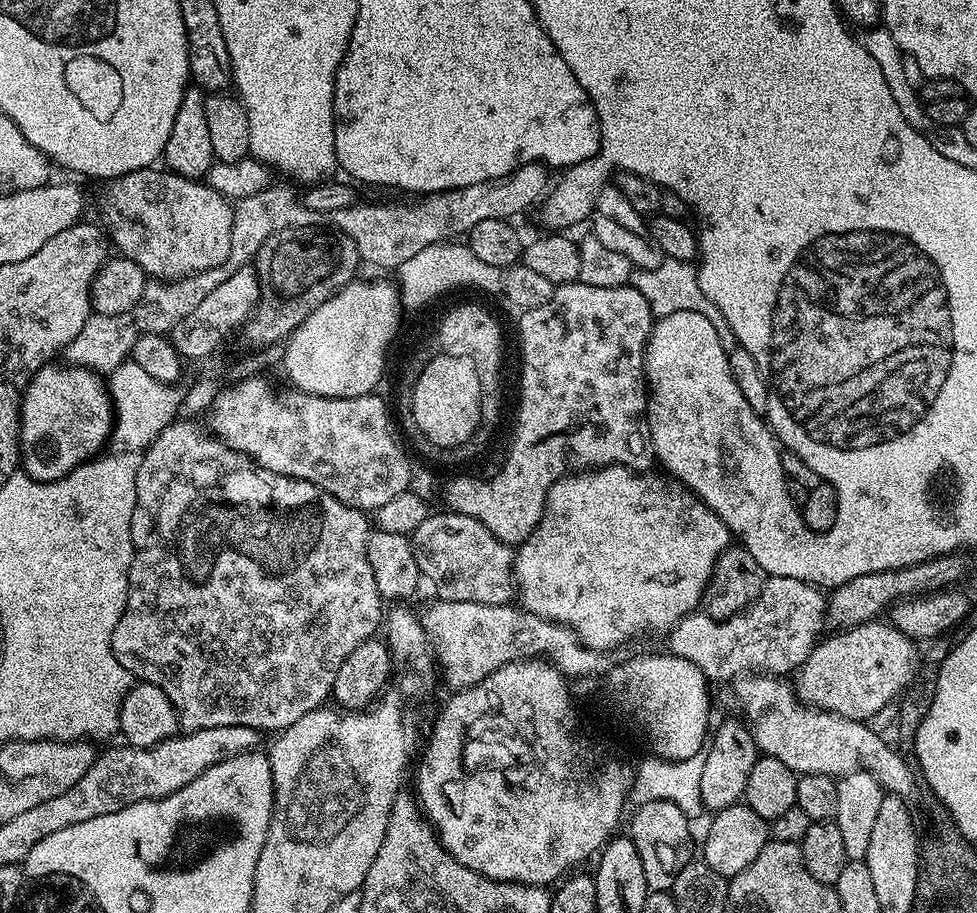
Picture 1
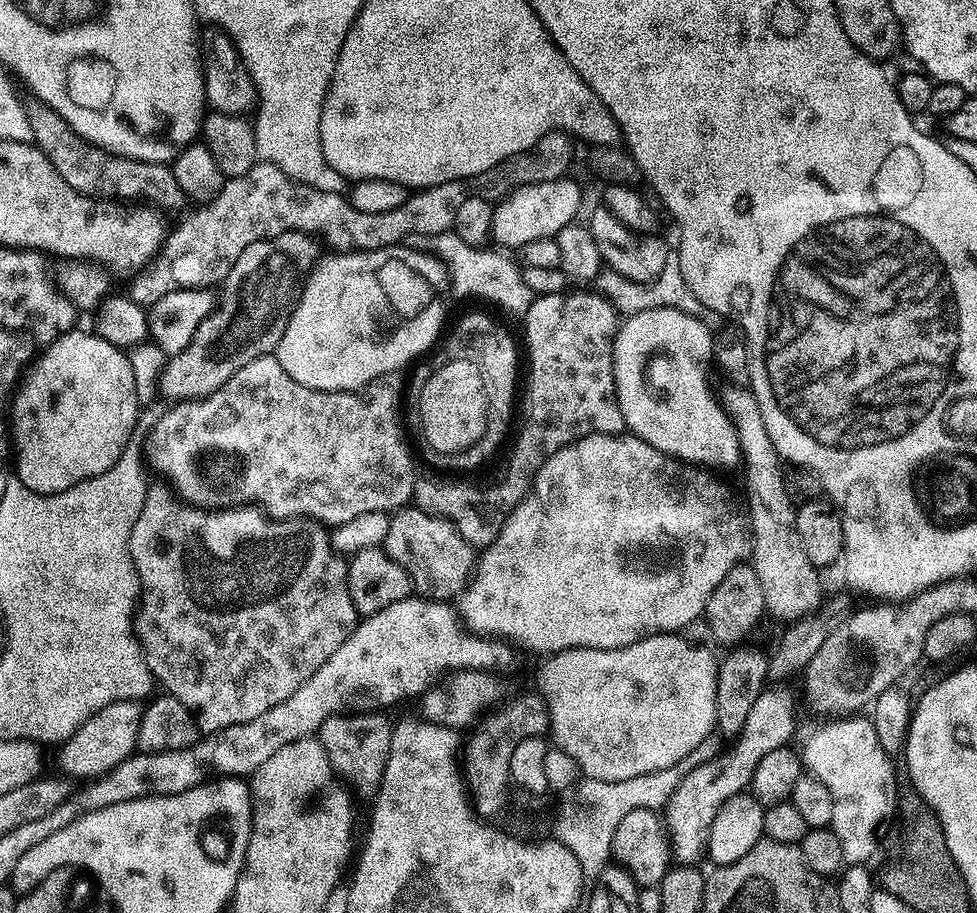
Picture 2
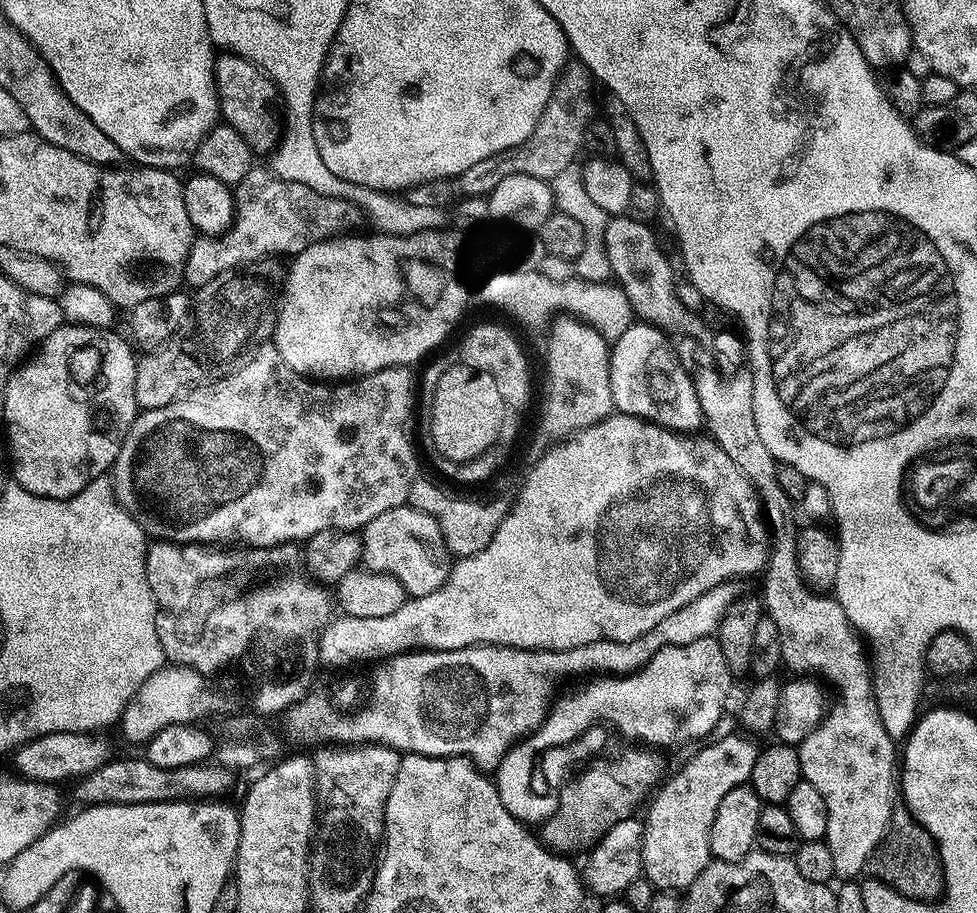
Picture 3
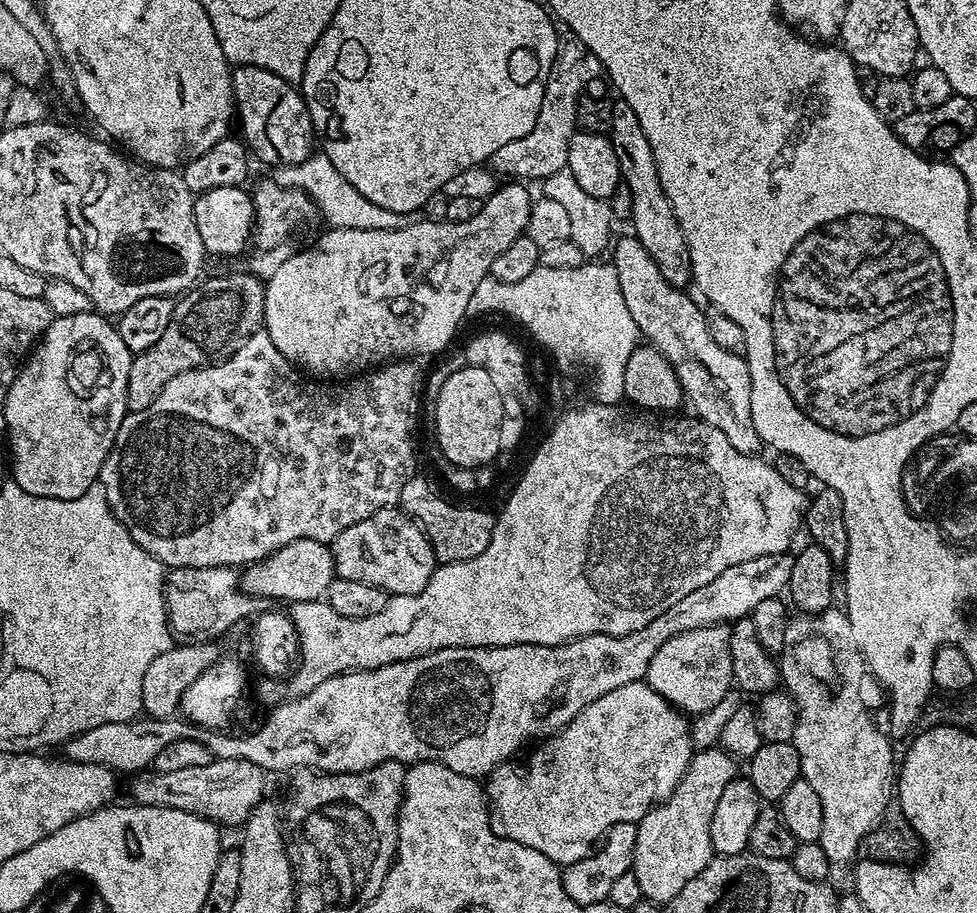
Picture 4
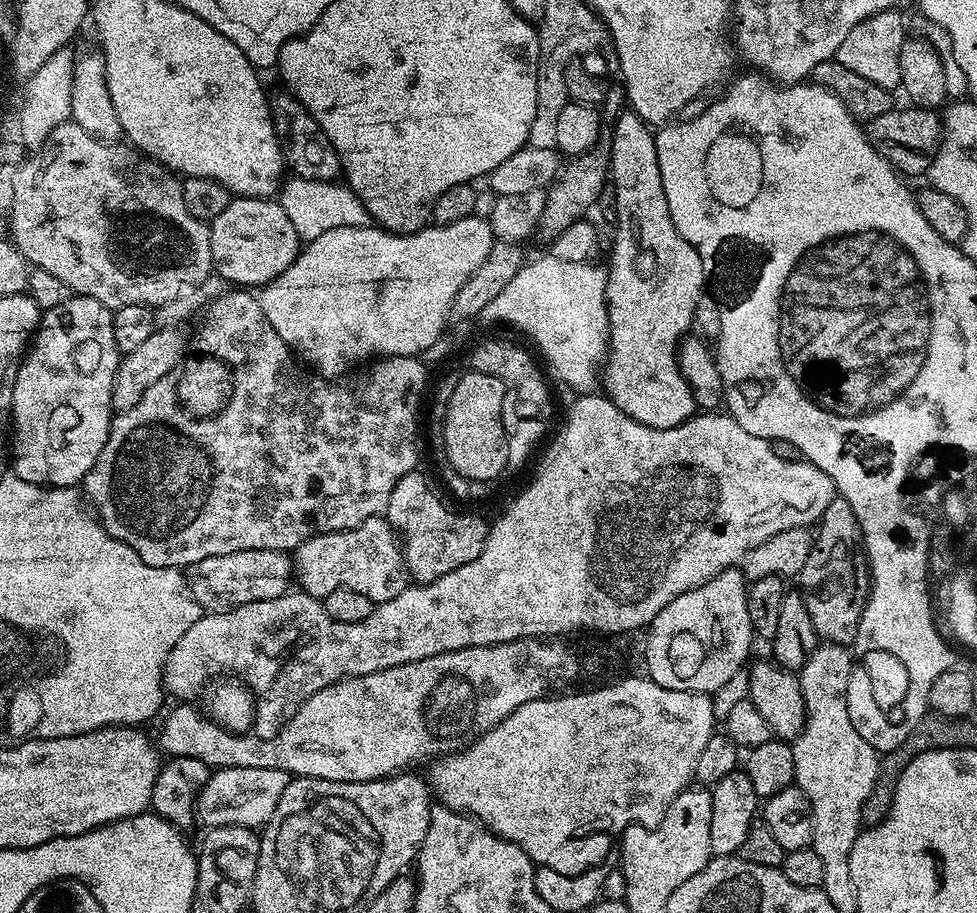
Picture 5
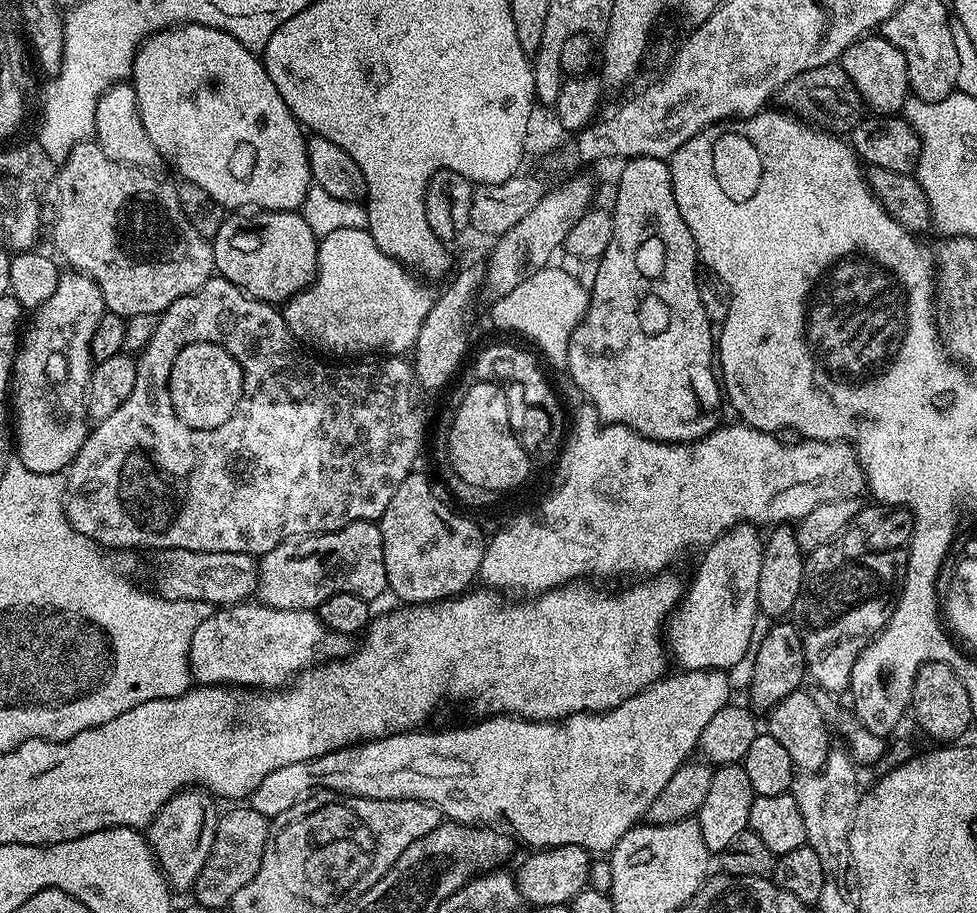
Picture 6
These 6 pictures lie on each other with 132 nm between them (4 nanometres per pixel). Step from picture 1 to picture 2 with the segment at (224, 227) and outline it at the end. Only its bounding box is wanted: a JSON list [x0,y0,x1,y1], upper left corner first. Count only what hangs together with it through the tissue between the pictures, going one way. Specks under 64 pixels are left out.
[28,107,177,200]

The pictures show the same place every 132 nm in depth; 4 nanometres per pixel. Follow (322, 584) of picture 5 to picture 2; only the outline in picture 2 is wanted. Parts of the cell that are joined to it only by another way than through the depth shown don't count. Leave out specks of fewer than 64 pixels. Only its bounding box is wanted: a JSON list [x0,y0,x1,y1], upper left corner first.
[382,506,478,602]

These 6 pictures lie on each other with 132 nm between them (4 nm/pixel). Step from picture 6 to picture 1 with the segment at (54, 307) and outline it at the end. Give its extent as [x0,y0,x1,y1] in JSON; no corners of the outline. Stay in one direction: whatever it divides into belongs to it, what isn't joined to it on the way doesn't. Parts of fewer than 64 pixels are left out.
[20,362,114,480]

